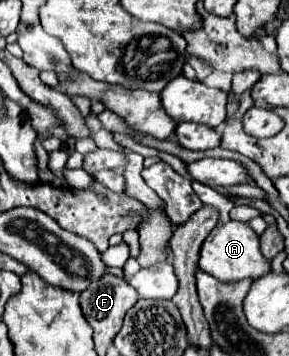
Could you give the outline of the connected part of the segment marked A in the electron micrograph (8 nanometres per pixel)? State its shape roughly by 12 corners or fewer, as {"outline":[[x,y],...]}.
{"outline":[[245,222],[215,228],[199,268],[221,282],[271,270]]}

